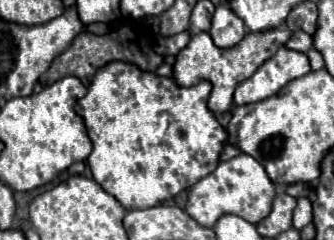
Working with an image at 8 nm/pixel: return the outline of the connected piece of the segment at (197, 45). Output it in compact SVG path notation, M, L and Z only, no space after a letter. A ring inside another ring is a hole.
M269 29L269 31L261 31L261 33L247 33L241 39L241 43L237 43L237 45L229 47L229 49L221 49L221 47L217 47L213 43L209 33L193 35L189 45L183 51L179 51L177 61L173 65L175 81L181 87L197 85L203 79L211 81L213 83L213 91L211 91L211 97L209 97L209 109L215 115L221 115L221 113L231 109L235 87L241 81L245 81L247 77L251 77L267 59L271 59L271 55L275 55L275 51L279 47L283 47L289 41L289 37L291 37L289 29Z

